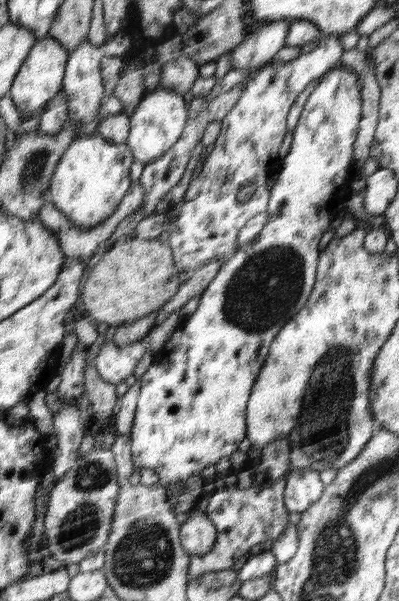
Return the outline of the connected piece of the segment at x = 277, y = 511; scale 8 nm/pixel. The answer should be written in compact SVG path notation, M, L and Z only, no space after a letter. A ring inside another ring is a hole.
M282 476L272 484L260 486L252 478L249 486L218 488L208 498L205 513L218 528L219 536L210 553L191 557L189 580L205 572L232 569L234 562L240 560L242 554L246 554L252 546L262 544L266 540L276 541L280 535L284 534L284 530L290 525L290 512L283 501L286 481L287 477Z

